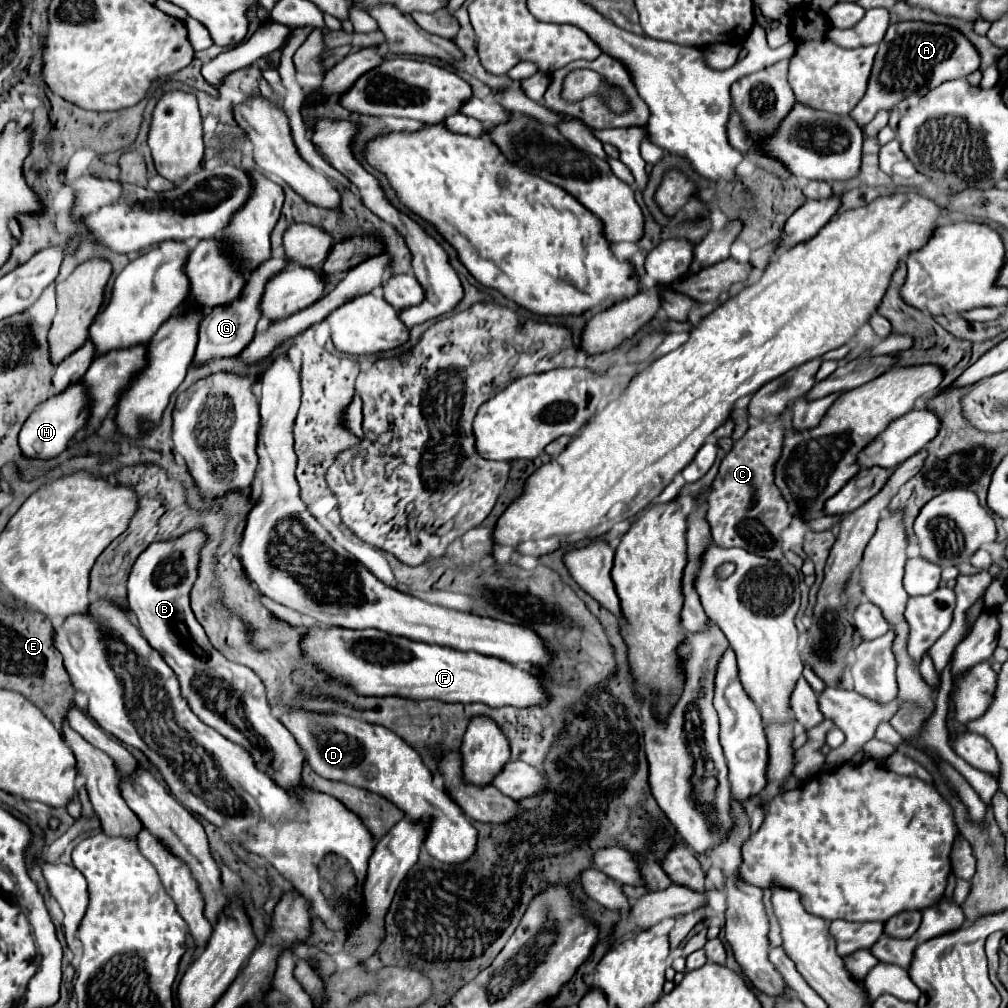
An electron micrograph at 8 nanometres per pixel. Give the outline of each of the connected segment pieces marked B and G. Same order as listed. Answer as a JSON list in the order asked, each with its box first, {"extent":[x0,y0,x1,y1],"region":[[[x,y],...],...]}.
[{"extent":[128,529,304,789],"region":[[[200,529],[190,531],[184,537],[168,541],[168,543],[152,543],[138,557],[136,565],[132,567],[132,573],[128,579],[128,607],[130,607],[130,611],[134,611],[134,615],[138,619],[138,627],[142,629],[142,635],[164,657],[164,661],[174,669],[174,673],[180,681],[182,695],[190,703],[190,709],[206,725],[214,727],[218,733],[232,739],[234,743],[246,747],[250,751],[250,755],[254,757],[256,765],[262,771],[268,771],[280,787],[286,787],[286,789],[288,789],[288,785],[294,787],[296,783],[302,783],[300,771],[302,771],[302,763],[304,763],[304,753],[300,751],[292,733],[272,715],[270,705],[266,701],[266,689],[264,689],[262,679],[252,669],[228,661],[218,649],[214,649],[212,643],[208,641],[204,629],[200,627],[200,623],[196,621],[196,617],[190,609],[188,593],[190,593],[190,587],[196,579],[198,549],[202,543],[204,543],[204,533]]]},{"extent":[192,257,286,367],"region":[[[280,257],[280,259],[268,259],[264,261],[256,271],[252,271],[250,279],[246,281],[240,297],[236,301],[232,301],[232,307],[226,305],[226,307],[216,307],[216,309],[210,309],[206,315],[204,315],[204,321],[200,321],[200,329],[198,329],[198,345],[196,345],[196,353],[194,353],[194,359],[192,359],[192,365],[194,367],[200,367],[200,365],[206,365],[214,359],[222,359],[222,357],[232,357],[234,353],[240,353],[240,349],[244,349],[244,345],[248,345],[248,341],[252,341],[254,337],[254,327],[260,319],[260,309],[258,309],[258,303],[260,303],[260,295],[264,291],[264,285],[266,281],[276,275],[278,271],[282,271],[286,267],[286,259]]]}]

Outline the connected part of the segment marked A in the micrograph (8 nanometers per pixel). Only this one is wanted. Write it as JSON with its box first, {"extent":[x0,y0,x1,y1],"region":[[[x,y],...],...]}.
{"extent":[850,21,980,127],"region":[[[918,21],[894,23],[888,27],[884,39],[880,41],[866,93],[850,111],[850,117],[856,121],[856,125],[864,127],[876,117],[878,111],[892,111],[900,101],[914,93],[924,97],[924,93],[932,91],[944,81],[962,79],[974,73],[978,65],[980,55],[962,33],[946,25],[928,25]]]}

